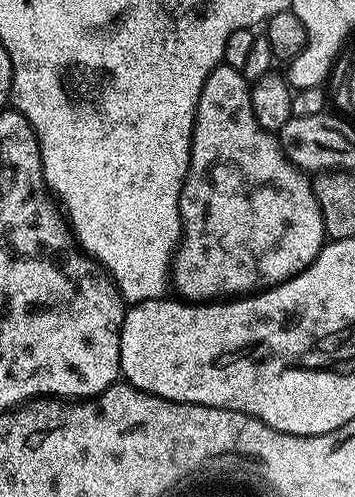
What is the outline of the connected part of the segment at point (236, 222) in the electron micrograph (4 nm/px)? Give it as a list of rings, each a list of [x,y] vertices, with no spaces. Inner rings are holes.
[[[223,64],[214,68],[210,76],[206,76],[206,84],[202,84],[202,96],[198,96],[196,119],[192,129],[192,155],[188,178],[180,193],[180,221],[182,223],[182,239],[176,249],[176,256],[170,271],[174,288],[180,292],[179,297],[191,300],[197,304],[205,300],[222,300],[227,296],[247,296],[253,292],[277,286],[290,280],[295,274],[300,274],[313,260],[320,255],[320,250],[326,245],[324,221],[318,208],[318,200],[312,191],[312,183],[305,171],[298,169],[284,155],[284,147],[280,145],[275,133],[261,129],[252,107],[252,86],[244,79],[243,73]]]

